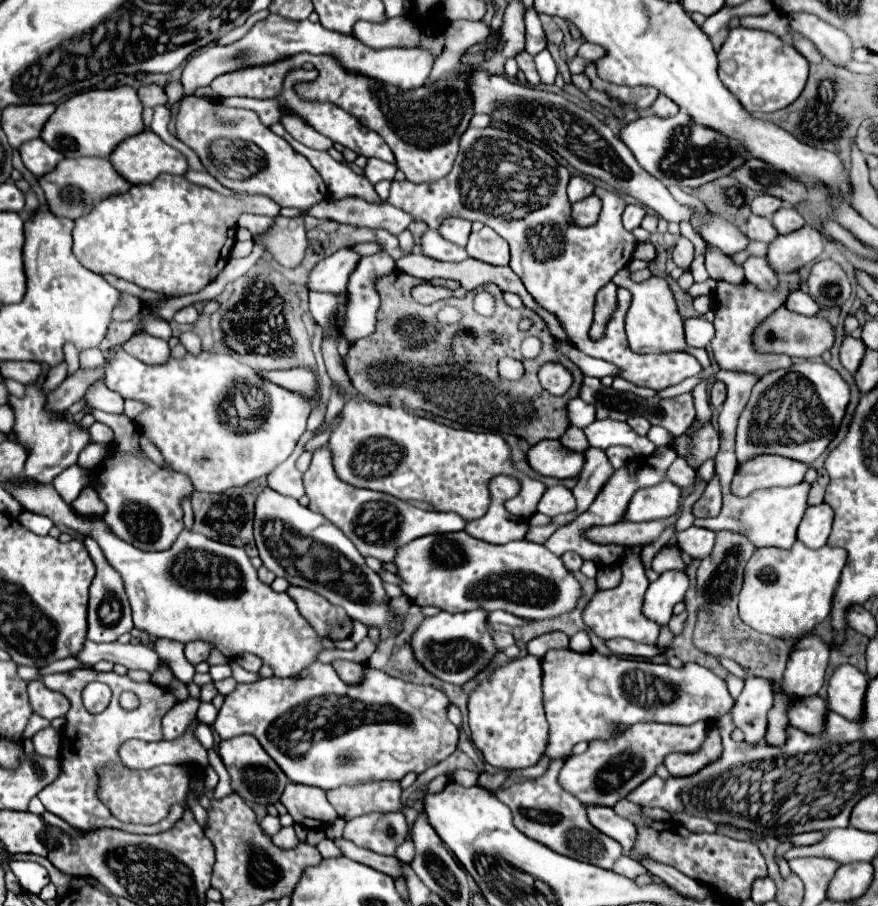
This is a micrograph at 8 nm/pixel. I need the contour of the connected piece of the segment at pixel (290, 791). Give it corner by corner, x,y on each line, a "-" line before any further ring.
288,784
280,802
286,806
288,814
296,824
318,830
320,826
328,826
336,820
336,812
332,804
326,800
326,792
312,786

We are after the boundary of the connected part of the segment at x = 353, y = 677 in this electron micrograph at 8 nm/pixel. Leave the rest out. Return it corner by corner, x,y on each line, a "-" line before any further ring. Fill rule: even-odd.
334,660
332,666
334,666
336,674
338,674
344,682
348,682
348,684
360,680
362,670
364,670
362,664
356,664
356,662
350,662
350,660

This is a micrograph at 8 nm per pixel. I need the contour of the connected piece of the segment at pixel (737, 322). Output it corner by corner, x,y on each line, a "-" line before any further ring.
798,272
790,274
778,274
778,284
774,290
760,290
750,282
740,282
740,284
728,284
724,280
718,280
718,286
714,290
714,326
716,326
716,336
710,342
714,358
722,370
734,370
734,372
748,372
754,374
756,378
764,378
766,374
778,370
778,368
788,368
792,364
792,358
786,354
772,354
772,352
760,352
752,346
752,334
754,330
770,316
774,314
780,306
786,304
788,296
796,290
802,288
802,278

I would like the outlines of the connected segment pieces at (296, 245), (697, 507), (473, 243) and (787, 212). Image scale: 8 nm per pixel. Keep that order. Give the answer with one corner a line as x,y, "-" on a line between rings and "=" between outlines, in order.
278,215
272,230
262,236
262,244
278,264
291,269
298,266
304,258
306,248
303,216
286,218
=
714,476
702,498
694,504
692,512
696,518
712,518
712,516
718,516
720,514
720,506
722,506
722,494
720,494
720,484
718,484
718,476
=
484,226
480,232
472,232
468,246
466,246
470,258
476,258
486,264
494,266
506,266
510,262
508,244
498,236
492,228
=
780,208
774,216
772,216
772,224
776,226
778,234
788,234
788,232
794,232
798,228
802,228
806,222
804,218
800,216
800,212
796,208

